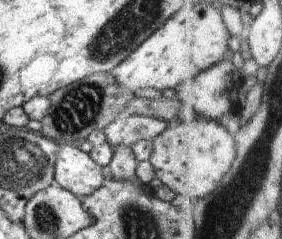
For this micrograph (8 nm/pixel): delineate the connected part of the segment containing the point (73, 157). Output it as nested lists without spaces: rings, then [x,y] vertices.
[[[59,143],[56,158],[54,181],[77,198],[93,195],[108,176],[106,169],[98,166],[77,144]]]

